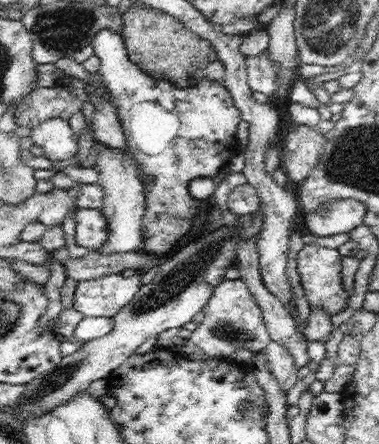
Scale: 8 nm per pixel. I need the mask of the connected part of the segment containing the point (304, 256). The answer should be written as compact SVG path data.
M307 245L298 255L298 272L309 307L313 312L323 312L332 317L349 306L353 293L343 286L343 259L338 250Z

